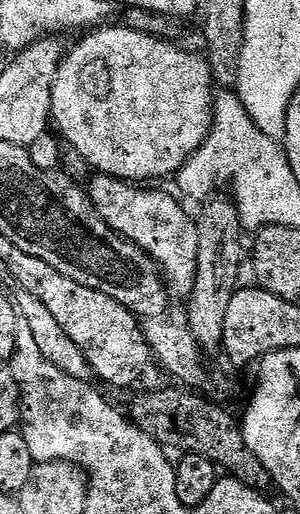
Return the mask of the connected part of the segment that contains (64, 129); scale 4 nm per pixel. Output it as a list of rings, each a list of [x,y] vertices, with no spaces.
[[[118,25],[118,27],[102,26],[100,29],[93,29],[88,32],[86,39],[81,39],[73,48],[64,52],[59,73],[55,77],[55,85],[51,93],[51,105],[53,106],[52,122],[59,132],[60,138],[72,150],[80,153],[85,158],[86,163],[94,172],[102,175],[113,175],[117,179],[126,181],[149,181],[145,179],[165,179],[176,176],[177,170],[183,166],[190,157],[196,153],[205,143],[205,138],[213,131],[213,117],[215,106],[213,107],[213,74],[209,68],[209,60],[204,54],[193,51],[180,51],[173,43],[165,43],[164,38],[139,33],[130,27]]]

